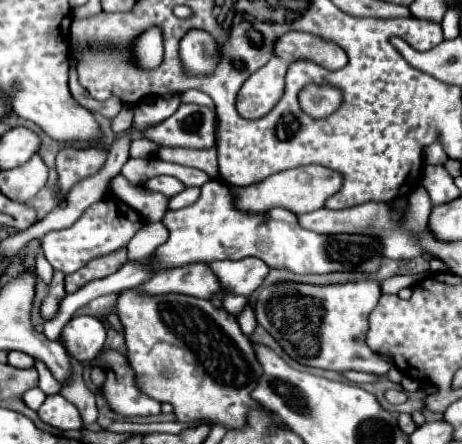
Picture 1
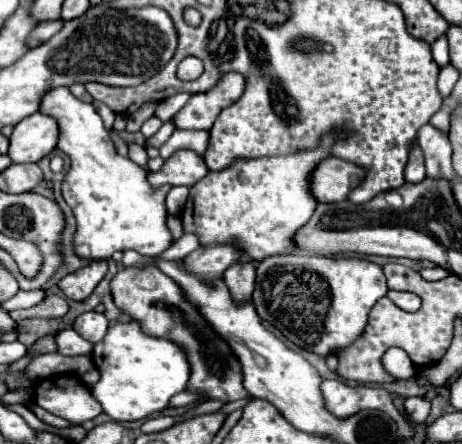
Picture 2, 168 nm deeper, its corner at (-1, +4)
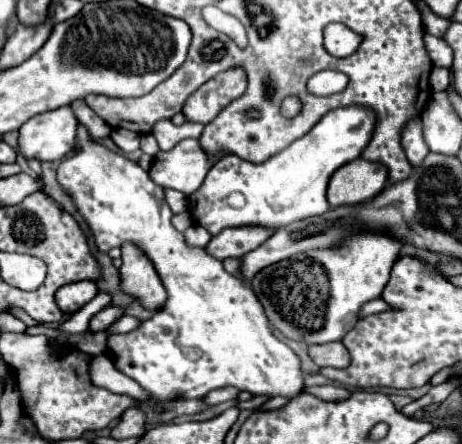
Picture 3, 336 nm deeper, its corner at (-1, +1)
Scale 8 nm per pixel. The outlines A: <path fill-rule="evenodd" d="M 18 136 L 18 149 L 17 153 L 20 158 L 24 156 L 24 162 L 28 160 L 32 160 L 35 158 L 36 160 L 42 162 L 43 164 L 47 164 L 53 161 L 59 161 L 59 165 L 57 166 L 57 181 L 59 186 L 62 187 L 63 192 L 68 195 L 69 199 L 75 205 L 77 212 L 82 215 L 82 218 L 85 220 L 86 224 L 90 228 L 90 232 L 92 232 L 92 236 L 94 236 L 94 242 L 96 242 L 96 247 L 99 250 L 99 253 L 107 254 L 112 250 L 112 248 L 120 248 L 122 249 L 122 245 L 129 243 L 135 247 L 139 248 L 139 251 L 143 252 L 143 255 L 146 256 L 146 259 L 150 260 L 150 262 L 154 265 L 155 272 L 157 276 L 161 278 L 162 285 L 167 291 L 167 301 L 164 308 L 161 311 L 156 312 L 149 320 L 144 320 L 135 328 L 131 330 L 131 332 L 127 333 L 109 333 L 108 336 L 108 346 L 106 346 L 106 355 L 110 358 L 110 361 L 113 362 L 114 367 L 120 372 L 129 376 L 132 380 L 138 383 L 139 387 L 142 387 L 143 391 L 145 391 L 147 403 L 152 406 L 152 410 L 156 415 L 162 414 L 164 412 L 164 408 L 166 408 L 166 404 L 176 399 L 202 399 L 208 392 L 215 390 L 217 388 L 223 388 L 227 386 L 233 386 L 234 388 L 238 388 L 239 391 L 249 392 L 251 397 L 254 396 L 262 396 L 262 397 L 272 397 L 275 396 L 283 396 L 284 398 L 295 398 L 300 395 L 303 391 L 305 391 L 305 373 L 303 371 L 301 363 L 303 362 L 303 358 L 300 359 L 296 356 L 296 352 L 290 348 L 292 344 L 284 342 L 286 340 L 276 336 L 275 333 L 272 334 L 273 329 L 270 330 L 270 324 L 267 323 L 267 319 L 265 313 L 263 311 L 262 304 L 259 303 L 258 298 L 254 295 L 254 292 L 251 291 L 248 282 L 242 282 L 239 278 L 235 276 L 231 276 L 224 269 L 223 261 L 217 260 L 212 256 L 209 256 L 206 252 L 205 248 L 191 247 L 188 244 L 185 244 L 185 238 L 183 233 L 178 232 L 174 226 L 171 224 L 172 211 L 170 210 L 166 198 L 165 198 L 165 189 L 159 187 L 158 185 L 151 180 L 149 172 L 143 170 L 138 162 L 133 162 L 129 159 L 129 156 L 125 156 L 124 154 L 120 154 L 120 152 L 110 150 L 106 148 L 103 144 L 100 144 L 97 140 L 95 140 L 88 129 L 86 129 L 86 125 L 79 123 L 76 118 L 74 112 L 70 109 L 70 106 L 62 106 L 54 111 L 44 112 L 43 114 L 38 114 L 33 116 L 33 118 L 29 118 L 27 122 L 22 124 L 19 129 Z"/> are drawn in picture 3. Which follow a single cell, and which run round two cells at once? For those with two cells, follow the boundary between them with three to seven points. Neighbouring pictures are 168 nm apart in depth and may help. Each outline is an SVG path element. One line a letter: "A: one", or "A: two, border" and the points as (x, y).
A: two, border (78, 122), (72, 151), (60, 162)

